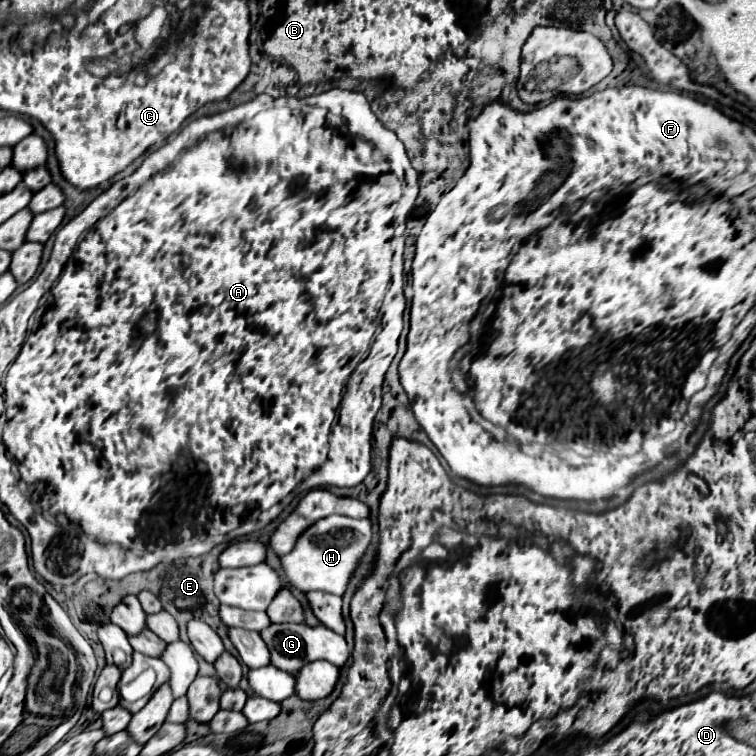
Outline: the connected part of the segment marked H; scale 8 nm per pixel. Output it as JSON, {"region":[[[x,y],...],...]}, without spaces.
{"region":[[[327,516],[301,534],[299,544],[295,546],[293,552],[281,556],[283,570],[289,582],[301,592],[323,590],[343,596],[351,576],[355,574],[363,554],[371,544],[371,536],[373,532],[369,520],[357,520],[349,516]]]}

